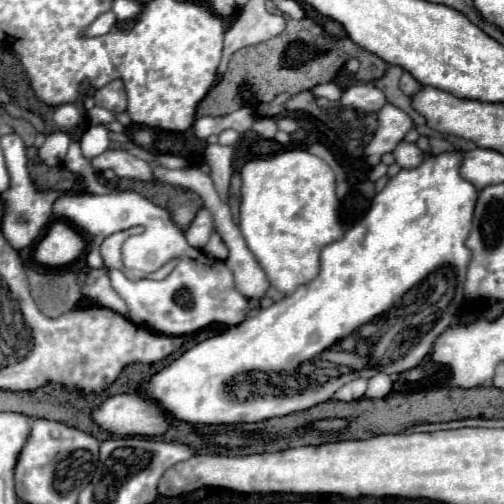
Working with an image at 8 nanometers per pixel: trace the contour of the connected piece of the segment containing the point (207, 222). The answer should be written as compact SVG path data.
M202 207L202 209L198 211L196 219L192 221L190 229L186 231L186 241L188 241L192 247L196 247L196 249L204 249L206 243L208 243L208 239L210 239L210 235L212 235L214 231L216 231L216 229L214 229L214 219L212 219L212 215L210 215L208 209Z

